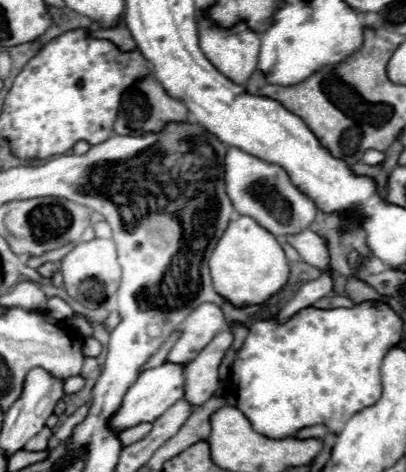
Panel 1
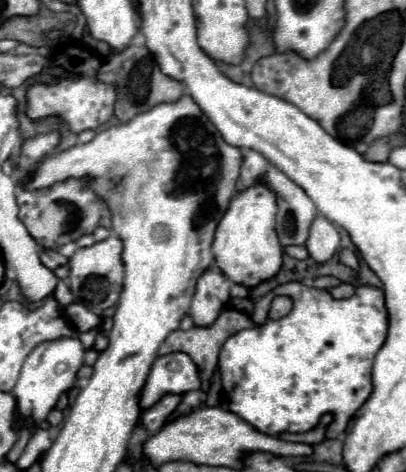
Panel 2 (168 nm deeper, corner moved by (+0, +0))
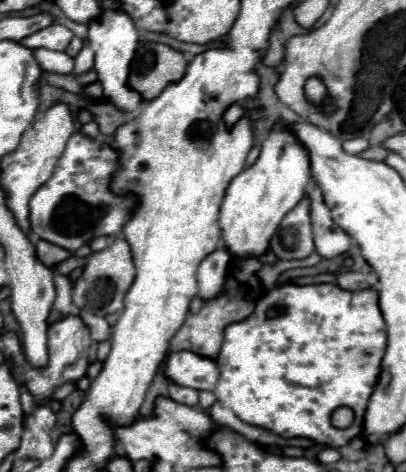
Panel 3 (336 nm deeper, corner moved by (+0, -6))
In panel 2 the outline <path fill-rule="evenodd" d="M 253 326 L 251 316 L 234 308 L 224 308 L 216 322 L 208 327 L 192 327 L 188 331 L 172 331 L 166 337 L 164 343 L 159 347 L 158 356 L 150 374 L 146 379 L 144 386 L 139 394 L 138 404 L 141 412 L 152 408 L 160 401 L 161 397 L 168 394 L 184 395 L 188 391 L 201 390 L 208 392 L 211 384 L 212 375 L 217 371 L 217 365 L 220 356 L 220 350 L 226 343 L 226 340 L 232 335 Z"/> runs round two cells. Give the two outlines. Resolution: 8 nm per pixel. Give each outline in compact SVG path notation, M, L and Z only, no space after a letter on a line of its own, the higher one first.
M227 307L220 313L220 316L218 316L216 322L212 324L212 326L194 326L188 329L188 331L181 330L180 328L176 329L176 331L172 331L172 333L166 337L161 347L159 347L158 353L159 355L177 352L186 353L197 367L197 374L201 382L200 390L208 392L213 377L212 375L217 371L222 346L224 346L224 343L226 343L229 337L236 335L236 333L240 332L242 329L247 329L252 326L253 323L250 315Z
M170 353L158 356L139 394L141 412L152 408L161 397L168 394L184 395L200 390L197 367L186 353Z

